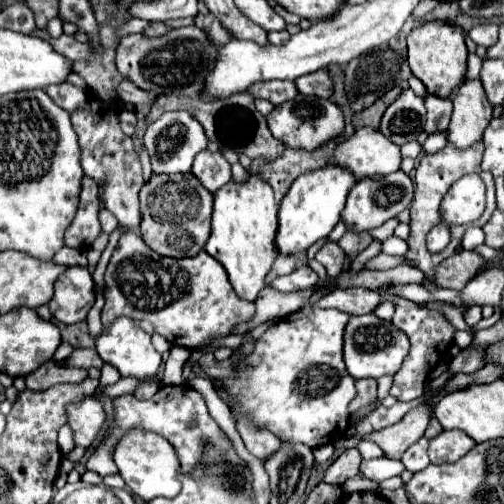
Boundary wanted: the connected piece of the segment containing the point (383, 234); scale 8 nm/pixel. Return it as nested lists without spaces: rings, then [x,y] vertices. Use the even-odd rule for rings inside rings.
[[[397,218],[390,219],[386,223],[384,223],[382,226],[380,226],[376,229],[373,229],[370,232],[370,235],[374,239],[378,239],[381,241],[385,240],[394,234],[394,229],[396,229],[396,227],[399,225],[399,223],[400,222]]]

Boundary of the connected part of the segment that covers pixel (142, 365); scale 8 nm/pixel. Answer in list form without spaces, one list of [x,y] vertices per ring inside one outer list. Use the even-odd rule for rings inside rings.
[[[118,317],[110,327],[104,327],[100,335],[94,339],[98,355],[114,365],[122,377],[138,377],[138,379],[148,379],[158,373],[160,367],[160,353],[152,347],[152,337],[140,329],[130,317]]]

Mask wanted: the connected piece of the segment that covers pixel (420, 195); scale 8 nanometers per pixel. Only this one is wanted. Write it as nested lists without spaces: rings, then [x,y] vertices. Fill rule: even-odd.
[[[476,143],[476,147],[468,147],[468,151],[460,151],[456,147],[444,147],[442,151],[434,153],[434,155],[422,155],[422,161],[418,163],[416,167],[416,177],[414,177],[414,201],[410,205],[410,237],[406,239],[408,243],[408,251],[404,255],[404,259],[408,259],[412,263],[412,267],[420,269],[424,273],[424,281],[422,281],[422,287],[426,287],[428,291],[436,291],[436,285],[434,285],[434,267],[456,255],[460,245],[462,245],[462,237],[464,237],[464,225],[452,225],[450,231],[452,231],[452,243],[438,255],[432,255],[428,249],[426,249],[426,235],[428,231],[440,223],[440,203],[442,203],[442,197],[446,195],[446,191],[450,189],[450,185],[468,175],[468,173],[478,173],[482,177],[482,181],[486,183],[486,197],[488,197],[488,203],[486,203],[486,209],[482,213],[482,217],[476,221],[480,227],[486,225],[486,221],[490,219],[490,215],[494,213],[494,179],[492,179],[492,173],[486,173],[480,169],[480,161],[482,161],[482,153],[484,153],[484,145],[482,143]]]

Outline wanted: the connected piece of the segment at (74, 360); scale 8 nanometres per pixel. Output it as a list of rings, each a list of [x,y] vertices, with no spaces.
[[[74,349],[70,357],[66,357],[64,361],[56,361],[56,365],[66,365],[66,367],[82,367],[82,369],[90,369],[90,367],[102,367],[104,361],[96,355],[94,349]]]

